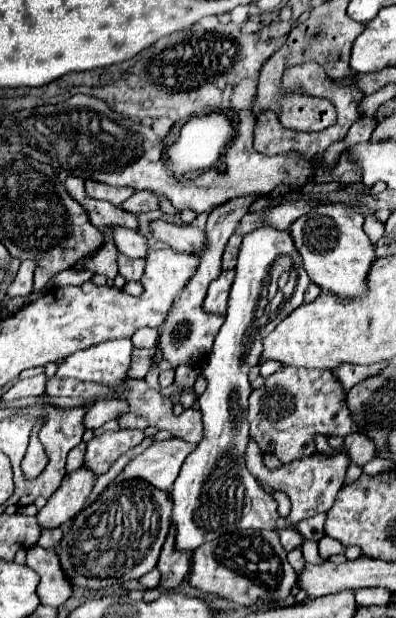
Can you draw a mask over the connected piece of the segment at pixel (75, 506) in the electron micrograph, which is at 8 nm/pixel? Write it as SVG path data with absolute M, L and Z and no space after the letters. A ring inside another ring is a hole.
M77 469L61 481L61 487L49 497L47 505L37 511L37 523L41 529L55 529L73 519L85 505L93 489L95 475L89 469Z

